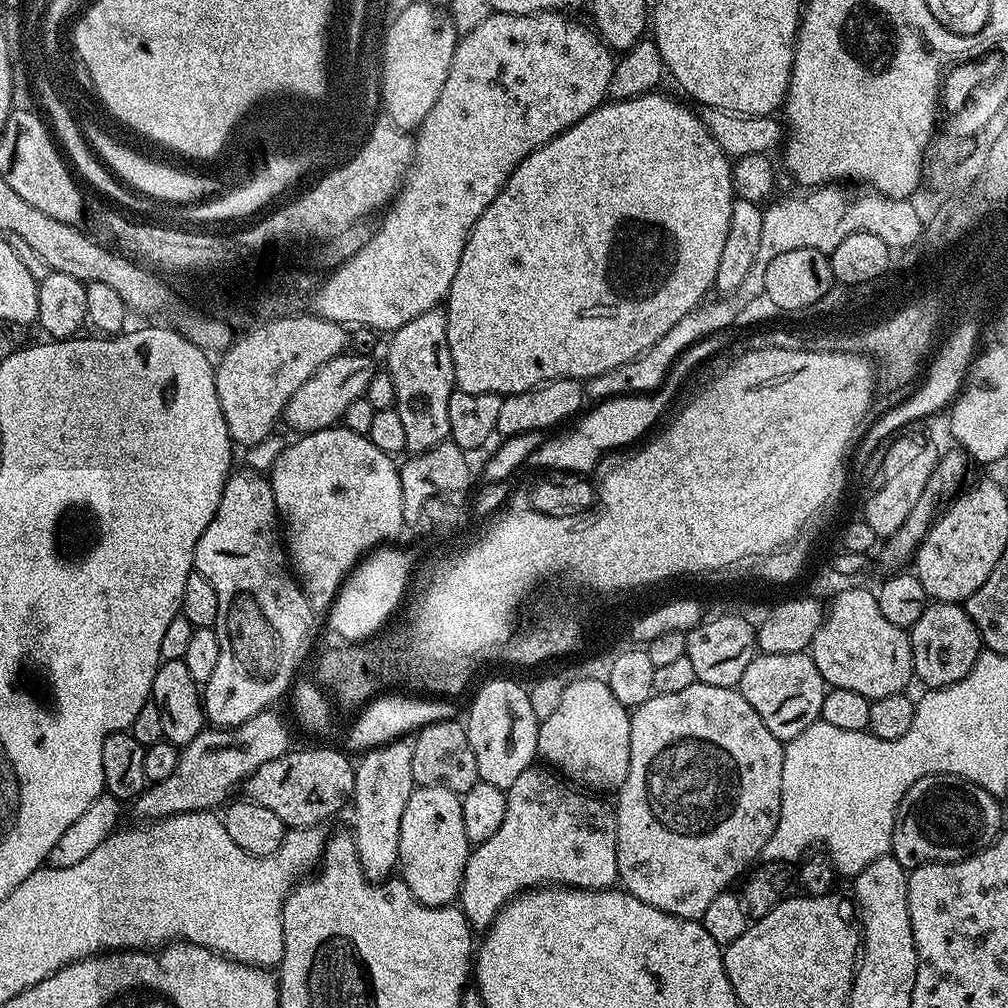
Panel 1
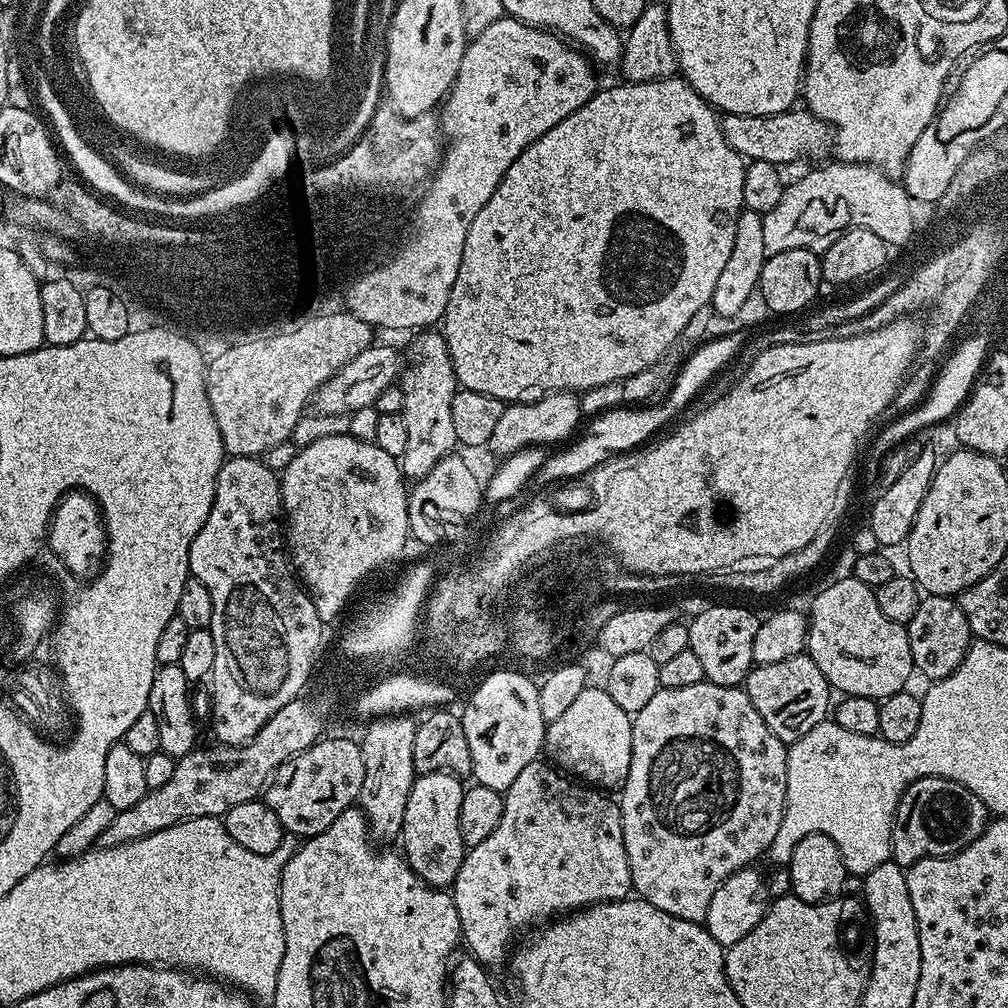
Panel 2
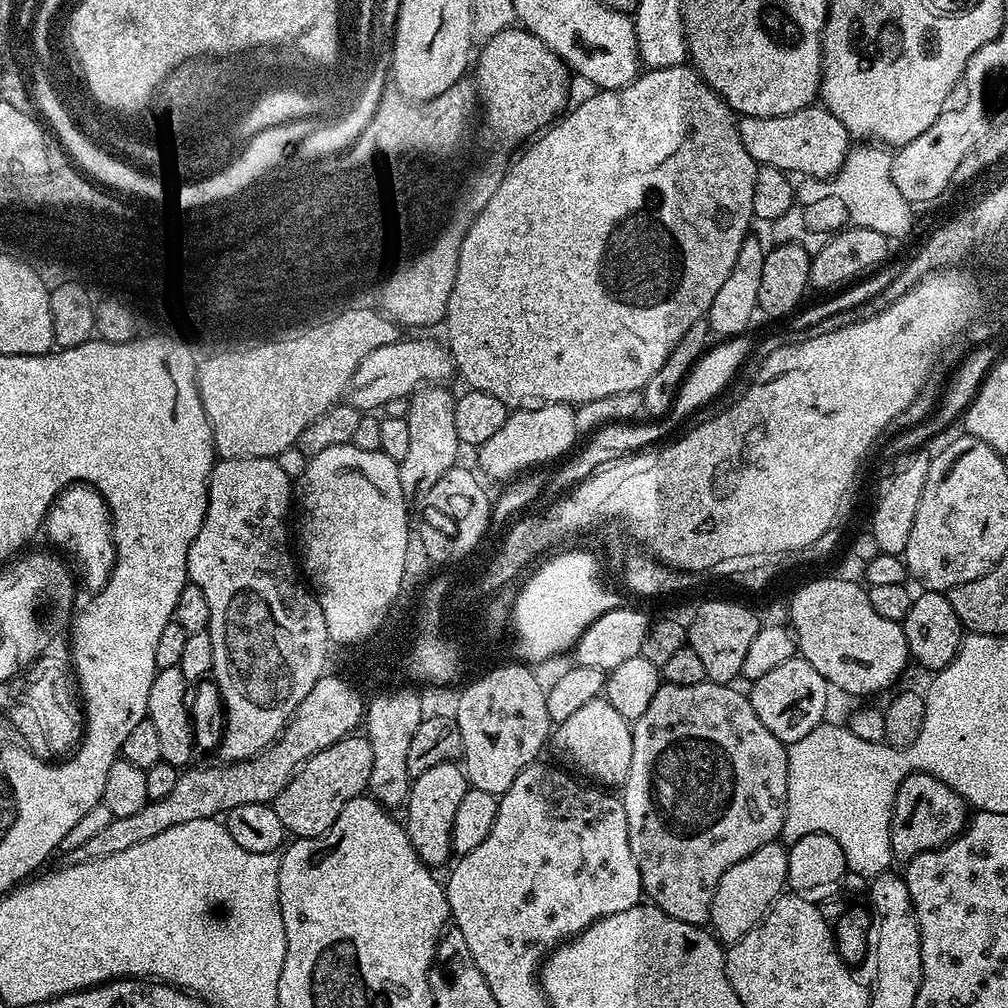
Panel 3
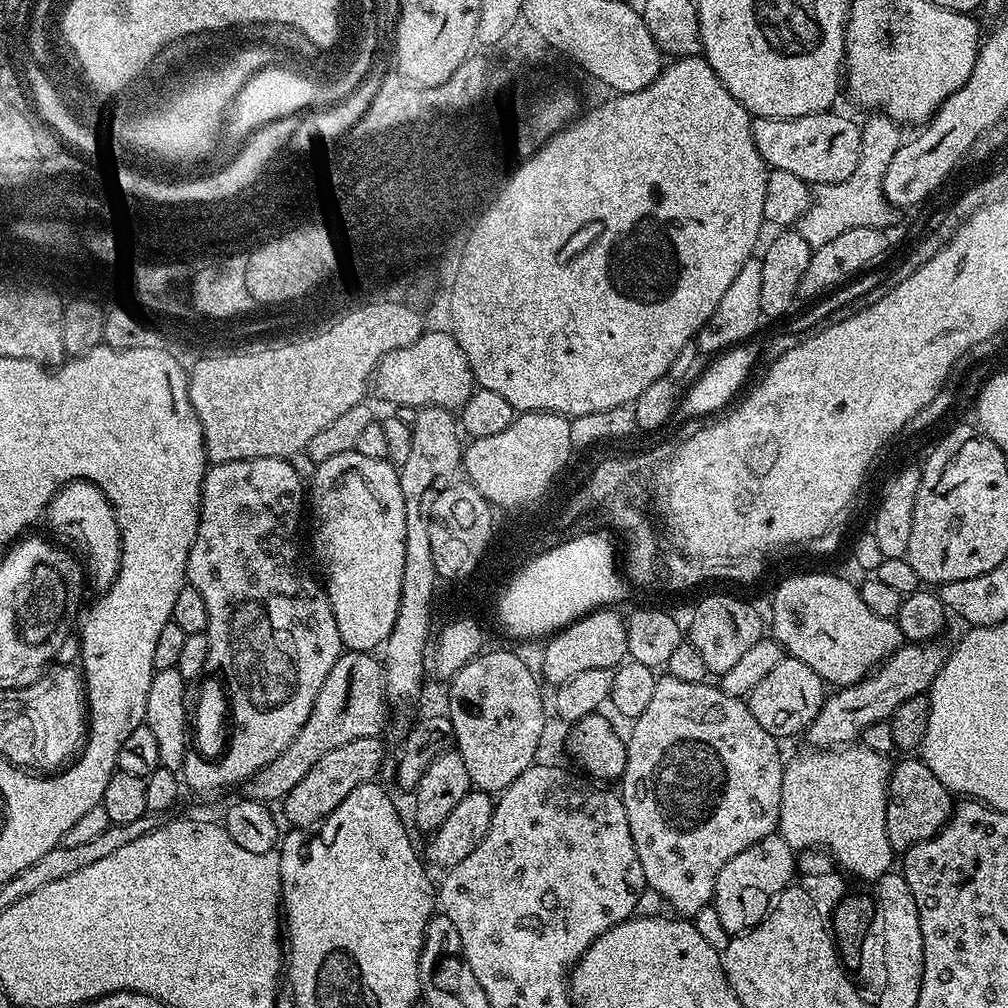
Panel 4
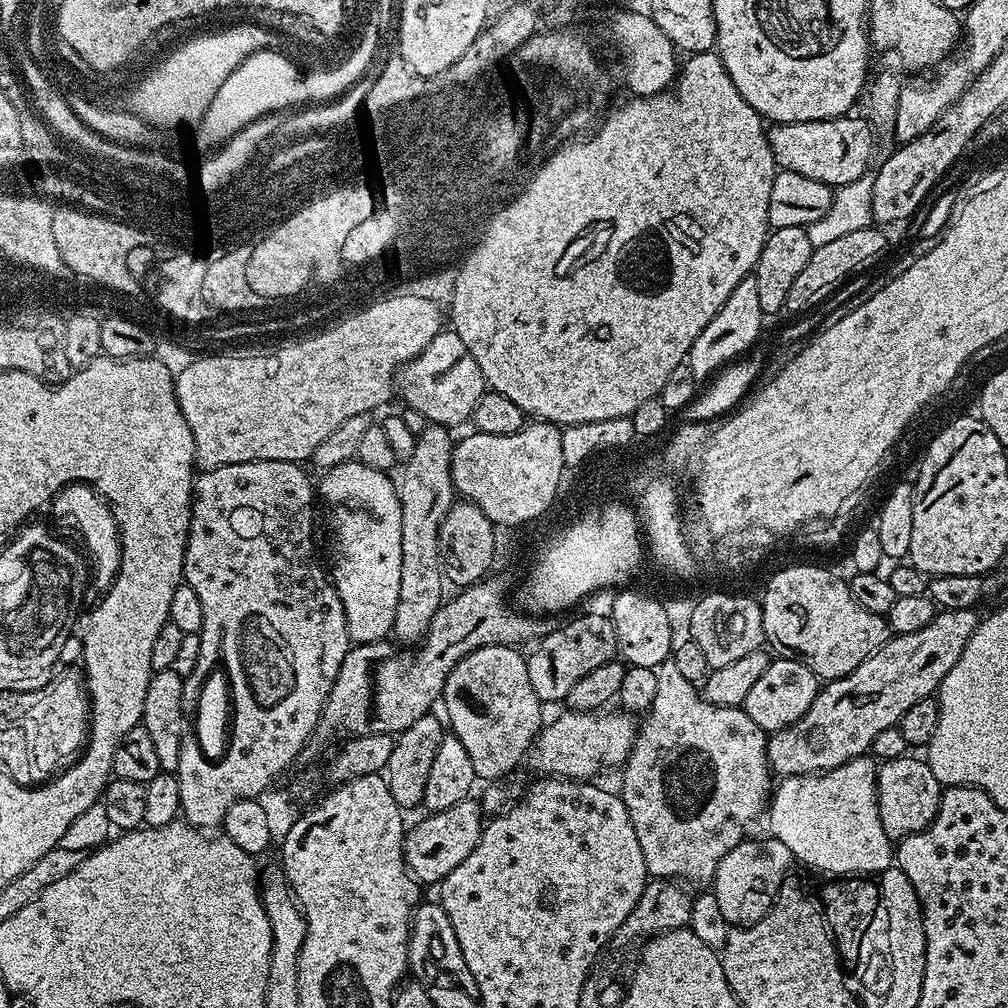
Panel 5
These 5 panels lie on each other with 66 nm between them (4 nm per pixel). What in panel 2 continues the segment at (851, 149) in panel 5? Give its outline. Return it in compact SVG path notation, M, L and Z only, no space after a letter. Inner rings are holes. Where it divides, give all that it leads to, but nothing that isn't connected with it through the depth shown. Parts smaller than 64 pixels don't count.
M789 110L782 114L773 116L755 116L754 114L727 114L721 119L720 125L724 131L726 142L734 146L734 150L739 156L743 156L745 161L770 162L777 166L792 164L795 160L816 160L812 162L824 162L833 155L834 133L832 127L824 120L819 120L814 113L801 110Z

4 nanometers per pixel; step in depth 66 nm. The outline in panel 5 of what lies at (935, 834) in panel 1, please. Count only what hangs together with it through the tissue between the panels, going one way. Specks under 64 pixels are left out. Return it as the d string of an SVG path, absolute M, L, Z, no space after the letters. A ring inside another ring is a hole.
M905 754L885 760L876 770L876 797L878 818L882 818L882 830L894 842L905 840L910 834L926 830L938 814L942 786L934 778L927 759Z

